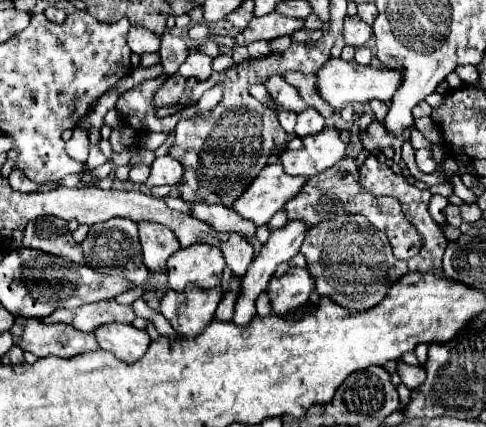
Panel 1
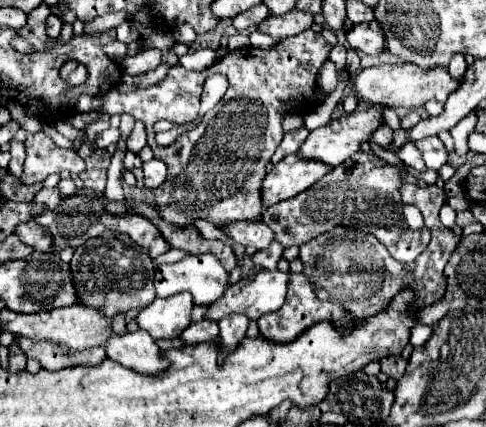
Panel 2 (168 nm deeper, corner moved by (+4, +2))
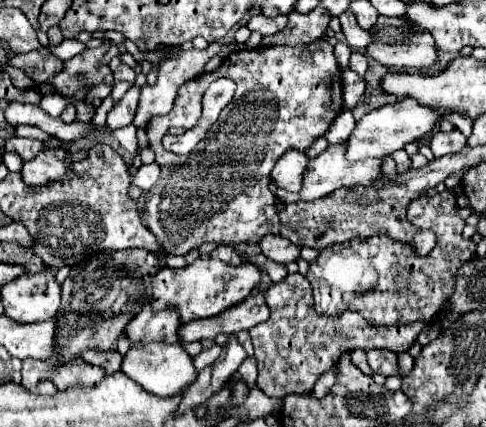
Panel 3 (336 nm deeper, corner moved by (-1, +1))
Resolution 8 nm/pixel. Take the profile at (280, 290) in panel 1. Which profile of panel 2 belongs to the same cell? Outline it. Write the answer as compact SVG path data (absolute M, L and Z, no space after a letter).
M261 270L251 278L241 278L237 284L233 284L221 300L217 300L213 306L209 306L207 310L207 320L211 322L219 322L221 318L229 316L229 314L247 314L251 320L257 320L259 316L267 314L267 312L275 312L281 308L281 304L285 302L285 294L287 294L287 280L289 274L281 272L281 270Z

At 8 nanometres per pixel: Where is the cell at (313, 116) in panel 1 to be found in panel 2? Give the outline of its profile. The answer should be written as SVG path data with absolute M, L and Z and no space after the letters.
M299 128L299 130L287 132L285 138L283 138L283 142L277 146L277 150L275 150L271 162L277 164L277 162L281 162L281 158L285 158L287 154L297 152L297 150L301 148L301 142L305 142L307 136L309 136L309 130L307 130L307 128Z

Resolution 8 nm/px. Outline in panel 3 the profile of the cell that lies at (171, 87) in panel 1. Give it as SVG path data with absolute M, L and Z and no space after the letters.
M326 39L298 47L274 45L234 51L218 69L224 73L216 75L230 77L238 89L190 155L164 151L162 137L168 127L188 130L196 125L202 115L202 95L212 83L206 73L186 81L178 89L172 111L153 117L146 127L149 147L156 153L156 163L162 165L162 175L158 185L148 191L144 223L174 255L186 255L208 241L258 243L258 237L278 233L276 195L268 189L274 163L290 147L306 151L314 137L326 133L342 109L340 69Z

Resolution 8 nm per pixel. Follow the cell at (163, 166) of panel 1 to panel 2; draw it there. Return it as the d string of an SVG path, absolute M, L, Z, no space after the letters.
M149 160L145 162L143 166L143 182L145 182L145 188L157 188L165 182L165 176L167 176L167 166L161 162L161 160Z

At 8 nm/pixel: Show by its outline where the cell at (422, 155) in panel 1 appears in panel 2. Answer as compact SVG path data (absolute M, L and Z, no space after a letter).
M429 136L429 138L417 140L415 146L423 154L423 160L425 160L427 168L439 170L443 164L447 164L449 154L447 154L447 148L443 146L443 142L439 140L439 136Z

